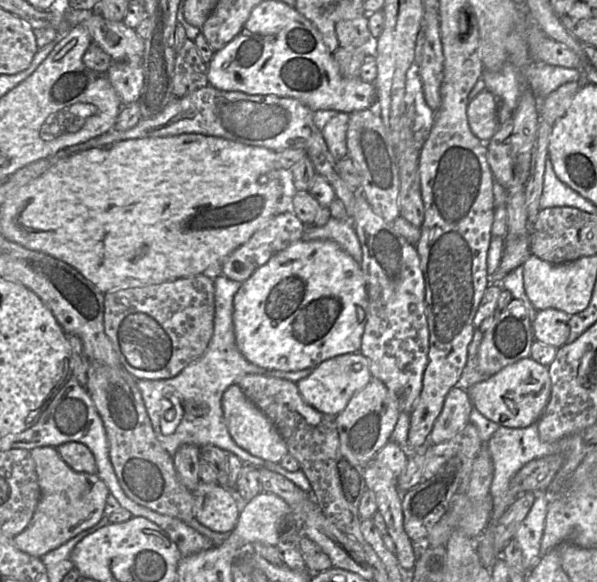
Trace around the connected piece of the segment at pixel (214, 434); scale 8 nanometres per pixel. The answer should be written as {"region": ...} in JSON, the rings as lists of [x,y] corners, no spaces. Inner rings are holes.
{"region":[[[219,269],[214,273],[210,273],[210,277],[214,279],[215,288],[214,330],[205,352],[172,378],[137,380],[137,385],[141,393],[146,412],[150,418],[155,436],[161,446],[171,456],[174,456],[177,449],[184,444],[192,444],[198,447],[203,445],[214,445],[227,453],[232,453],[238,456],[244,464],[251,464],[254,467],[265,467],[284,476],[304,491],[312,493],[311,484],[303,471],[287,471],[281,467],[279,463],[274,463],[256,457],[235,443],[224,420],[222,396],[229,386],[237,385],[241,378],[247,374],[259,374],[297,383],[301,379],[307,377],[313,369],[280,371],[262,368],[247,361],[236,346],[233,325],[233,298],[242,282],[227,278],[223,274],[220,274]],[[174,403],[181,404],[183,408],[183,415],[172,433],[163,434],[161,431],[162,416],[164,413],[168,412],[168,416],[165,418],[166,421],[171,422],[175,419],[175,409],[171,409],[173,408]]]}

